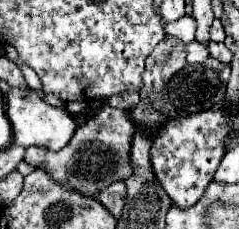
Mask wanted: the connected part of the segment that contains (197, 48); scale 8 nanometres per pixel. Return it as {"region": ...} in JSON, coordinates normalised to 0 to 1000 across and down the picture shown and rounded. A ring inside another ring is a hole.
{"region":[[[824,175],[782,192],[782,271],[841,271],[874,253],[874,201],[866,192],[824,192]]]}

